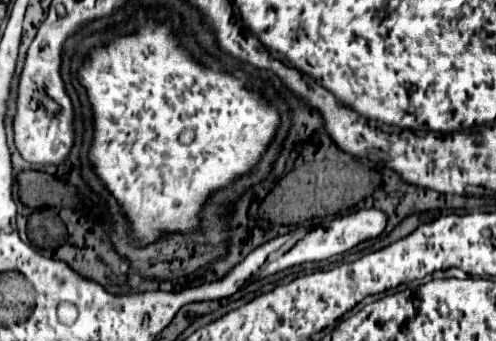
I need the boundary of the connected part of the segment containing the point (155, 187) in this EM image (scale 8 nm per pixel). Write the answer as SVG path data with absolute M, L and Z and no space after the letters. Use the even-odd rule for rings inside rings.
M146 25L146 27L140 27L132 37L116 39L108 47L92 51L90 59L78 71L78 77L80 77L80 83L88 89L88 97L90 97L92 109L94 109L96 133L94 133L94 147L90 151L90 161L94 163L94 169L96 169L98 177L102 179L102 183L110 189L110 193L122 205L122 211L130 217L132 229L134 229L134 239L138 243L152 243L152 241L156 241L158 237L162 237L166 233L176 233L176 231L178 233L188 233L188 231L196 229L198 213L200 213L202 203L206 201L206 197L212 191L228 185L232 179L248 173L256 165L258 157L262 155L262 151L266 149L266 145L270 143L270 139L274 137L276 127L278 127L278 113L272 111L268 107L268 103L264 103L258 95L248 93L244 83L240 83L232 75L222 75L220 71L210 71L210 69L200 67L190 57L190 53L186 53L178 45L178 41L174 39L174 35L170 31L170 25Z

